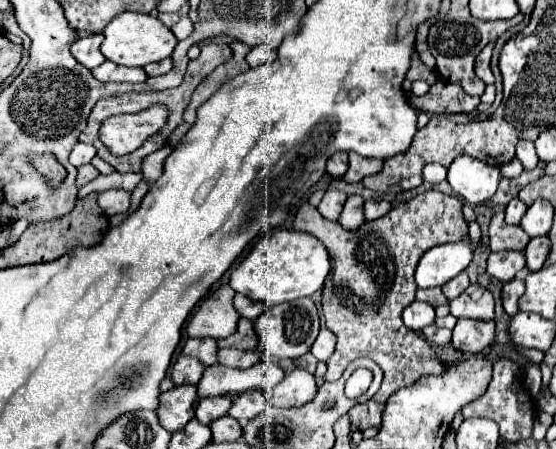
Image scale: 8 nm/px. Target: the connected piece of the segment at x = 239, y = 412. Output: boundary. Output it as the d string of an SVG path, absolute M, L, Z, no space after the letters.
M245 392L233 400L233 406L229 408L229 416L237 418L239 422L247 422L261 414L265 410L265 396L263 392Z

